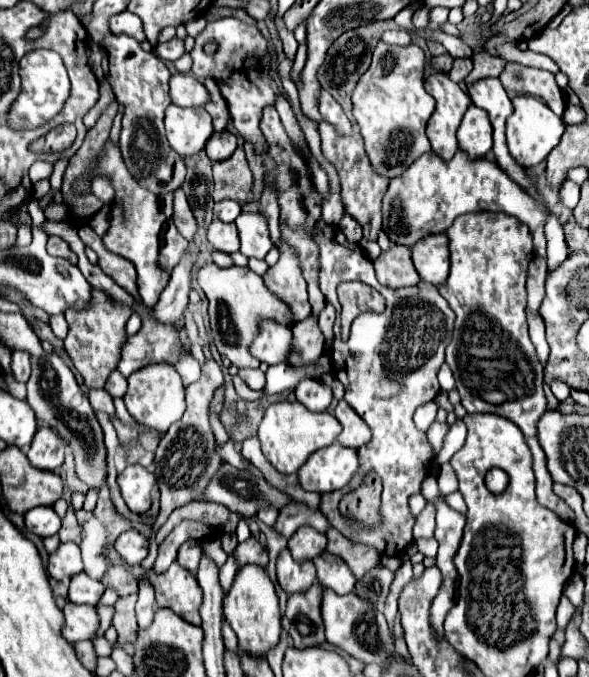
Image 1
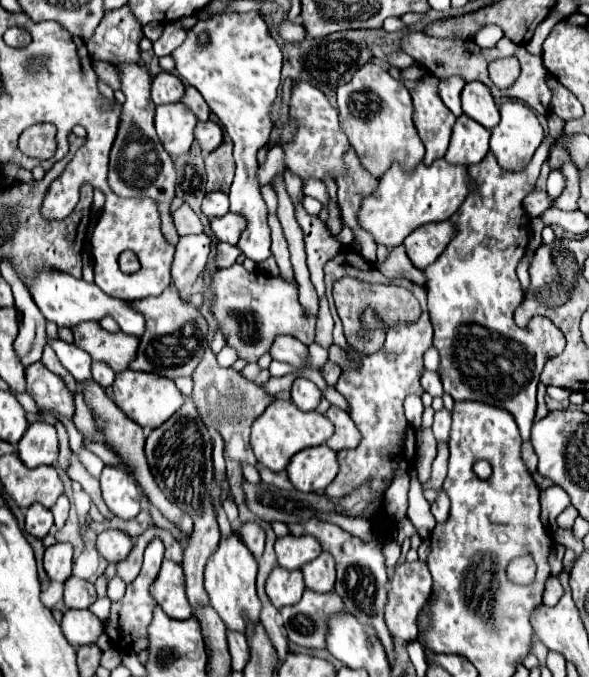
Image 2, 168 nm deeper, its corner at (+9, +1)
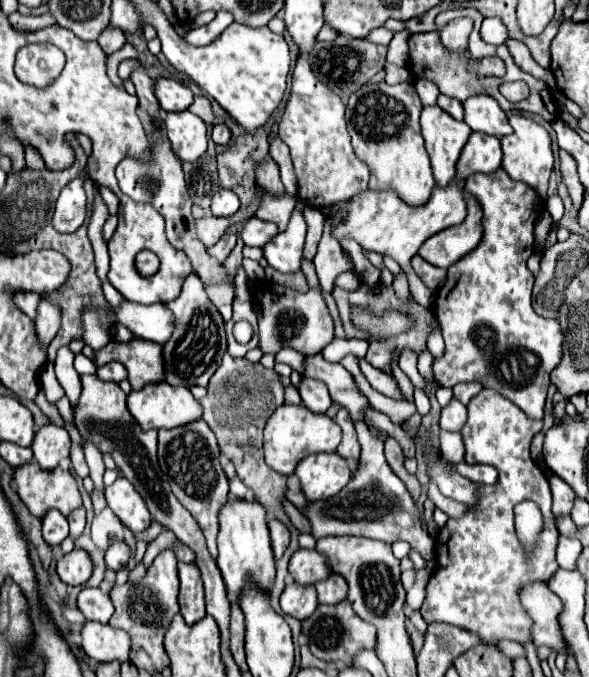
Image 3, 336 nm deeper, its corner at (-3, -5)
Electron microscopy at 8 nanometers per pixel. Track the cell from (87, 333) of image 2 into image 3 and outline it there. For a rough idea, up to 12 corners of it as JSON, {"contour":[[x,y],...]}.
{"contour":[[144,339],[110,341],[96,351],[98,367],[124,363],[138,391],[164,381],[162,345]]}

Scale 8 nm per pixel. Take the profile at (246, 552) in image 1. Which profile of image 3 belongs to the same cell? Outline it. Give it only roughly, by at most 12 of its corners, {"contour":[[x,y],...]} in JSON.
{"contour":[[278,519],[268,521],[274,557],[290,545],[290,529]]}

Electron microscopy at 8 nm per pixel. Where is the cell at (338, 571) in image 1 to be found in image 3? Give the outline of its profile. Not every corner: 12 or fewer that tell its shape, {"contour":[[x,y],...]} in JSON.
{"contour":[[332,573],[316,583],[318,603],[336,605],[346,599],[348,585]]}

